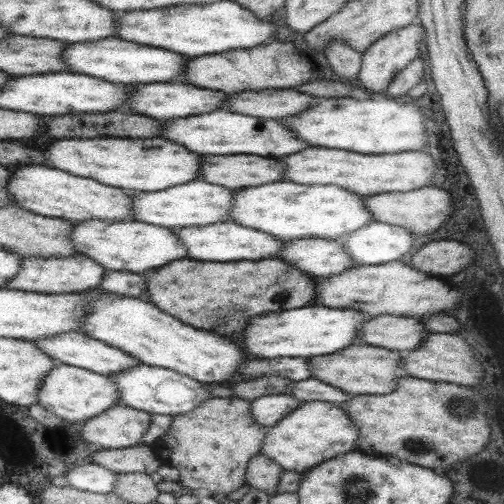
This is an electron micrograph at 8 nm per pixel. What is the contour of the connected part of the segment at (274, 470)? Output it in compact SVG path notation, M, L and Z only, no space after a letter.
M261 454L249 460L247 470L247 483L252 489L267 492L269 495L275 494L275 485L281 477L283 468L275 464L273 460Z

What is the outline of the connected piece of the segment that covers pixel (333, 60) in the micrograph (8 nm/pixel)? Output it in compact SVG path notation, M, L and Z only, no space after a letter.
M339 40L329 41L322 50L329 68L343 78L355 78L360 69L362 53Z

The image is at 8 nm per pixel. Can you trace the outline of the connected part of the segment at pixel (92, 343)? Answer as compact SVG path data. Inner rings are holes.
M80 332L57 334L52 338L36 340L34 344L59 363L85 368L104 376L120 374L139 364L137 358L125 354L125 350Z

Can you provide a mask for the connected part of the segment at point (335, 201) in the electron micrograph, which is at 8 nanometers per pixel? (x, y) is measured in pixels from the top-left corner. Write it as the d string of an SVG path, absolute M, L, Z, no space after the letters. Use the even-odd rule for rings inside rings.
M279 181L236 189L229 221L253 230L265 231L277 240L319 237L339 240L347 233L371 223L373 214L365 206L365 197L335 185L303 185Z

